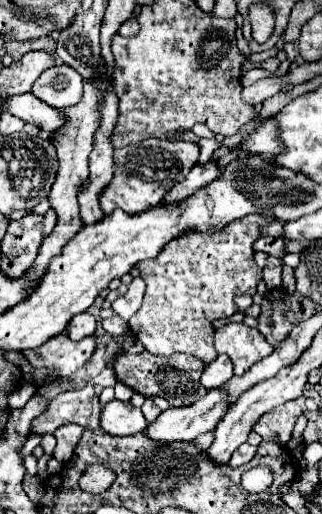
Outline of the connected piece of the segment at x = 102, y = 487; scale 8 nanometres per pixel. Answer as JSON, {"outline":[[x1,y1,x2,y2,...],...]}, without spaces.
{"outline":[[94,463,94,465,86,467,84,475,96,475,96,495,104,493,114,483,114,479,116,479,116,473,112,469,100,465,100,463]]}

